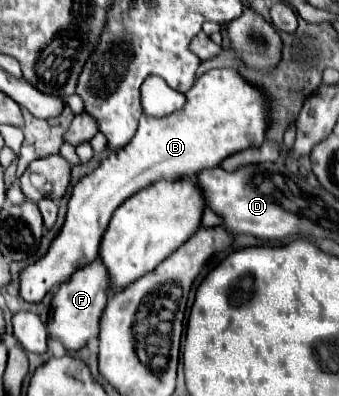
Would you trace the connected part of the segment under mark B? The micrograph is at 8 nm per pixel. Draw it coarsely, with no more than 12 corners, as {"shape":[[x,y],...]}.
{"shape":[[211,69],[171,117],[77,181],[49,251],[19,271],[39,303],[97,259],[113,211],[261,145],[267,107]]}

